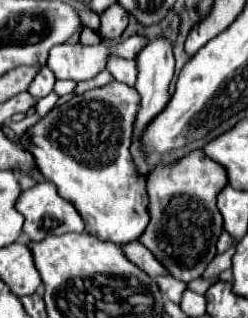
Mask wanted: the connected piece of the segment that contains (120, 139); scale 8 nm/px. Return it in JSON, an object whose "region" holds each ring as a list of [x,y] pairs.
{"region":[[[113,81],[83,95],[73,95],[21,135],[21,143],[33,155],[41,175],[81,211],[85,231],[115,245],[137,241],[149,221],[145,179],[137,179],[129,155],[137,107],[137,91]]]}

